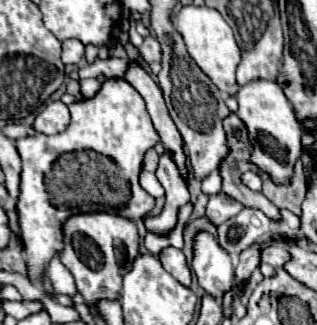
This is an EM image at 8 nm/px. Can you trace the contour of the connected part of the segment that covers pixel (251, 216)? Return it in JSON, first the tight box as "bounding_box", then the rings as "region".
{"bounding_box":[218,209,272,257],"region":[[[242,209],[236,217],[218,225],[218,243],[232,257],[240,255],[246,247],[270,235],[272,221],[258,209]]]}

